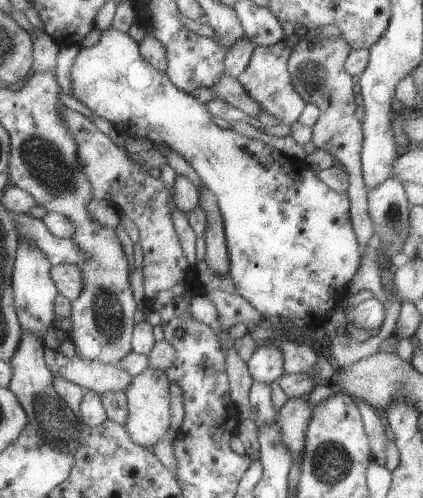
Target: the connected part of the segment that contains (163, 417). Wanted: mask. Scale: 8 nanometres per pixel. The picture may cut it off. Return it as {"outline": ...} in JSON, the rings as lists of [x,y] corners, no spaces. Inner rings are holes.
{"outline":[[[153,367],[136,376],[133,386],[127,390],[130,417],[126,427],[137,444],[145,447],[156,445],[171,428],[171,381],[167,370]]]}

